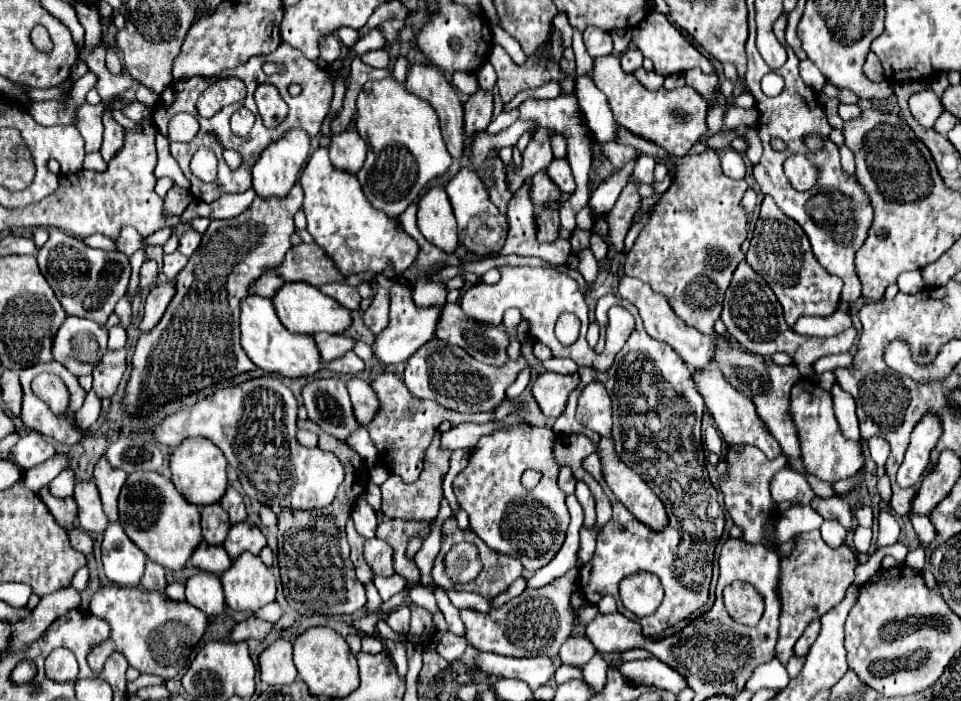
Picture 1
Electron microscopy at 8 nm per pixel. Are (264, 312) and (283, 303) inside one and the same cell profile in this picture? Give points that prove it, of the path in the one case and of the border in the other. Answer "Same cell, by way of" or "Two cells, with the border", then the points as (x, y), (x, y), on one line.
Two cells, with the border (271, 298), (274, 309), (286, 329), (289, 329), (292, 333), (314, 336)

